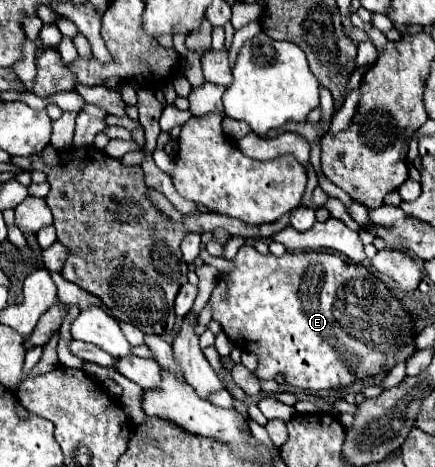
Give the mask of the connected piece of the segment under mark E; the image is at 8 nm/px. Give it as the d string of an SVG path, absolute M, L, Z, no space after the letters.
M252 245L240 247L234 265L236 269L232 273L220 277L208 303L212 307L212 319L222 325L228 339L238 349L258 357L256 375L261 380L282 375L292 387L312 391L336 389L390 371L398 361L406 361L416 351L412 315L364 265L348 263L340 255L326 251L286 253L282 257L262 255Z

